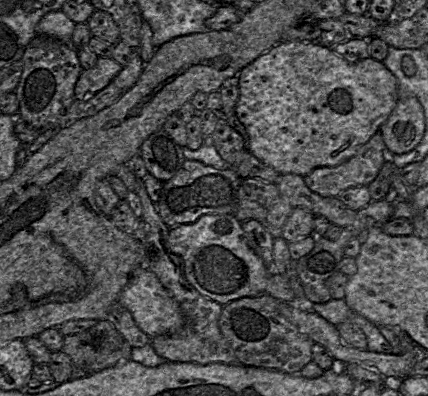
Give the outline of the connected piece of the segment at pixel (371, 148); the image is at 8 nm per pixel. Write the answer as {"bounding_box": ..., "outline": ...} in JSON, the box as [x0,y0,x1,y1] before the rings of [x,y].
{"bounding_box":[303,130,388,197],"outline":[[[378,130],[356,154],[335,167],[318,167],[303,177],[307,187],[323,197],[336,197],[341,191],[355,186],[368,186],[378,175],[388,155],[382,134]]]}

